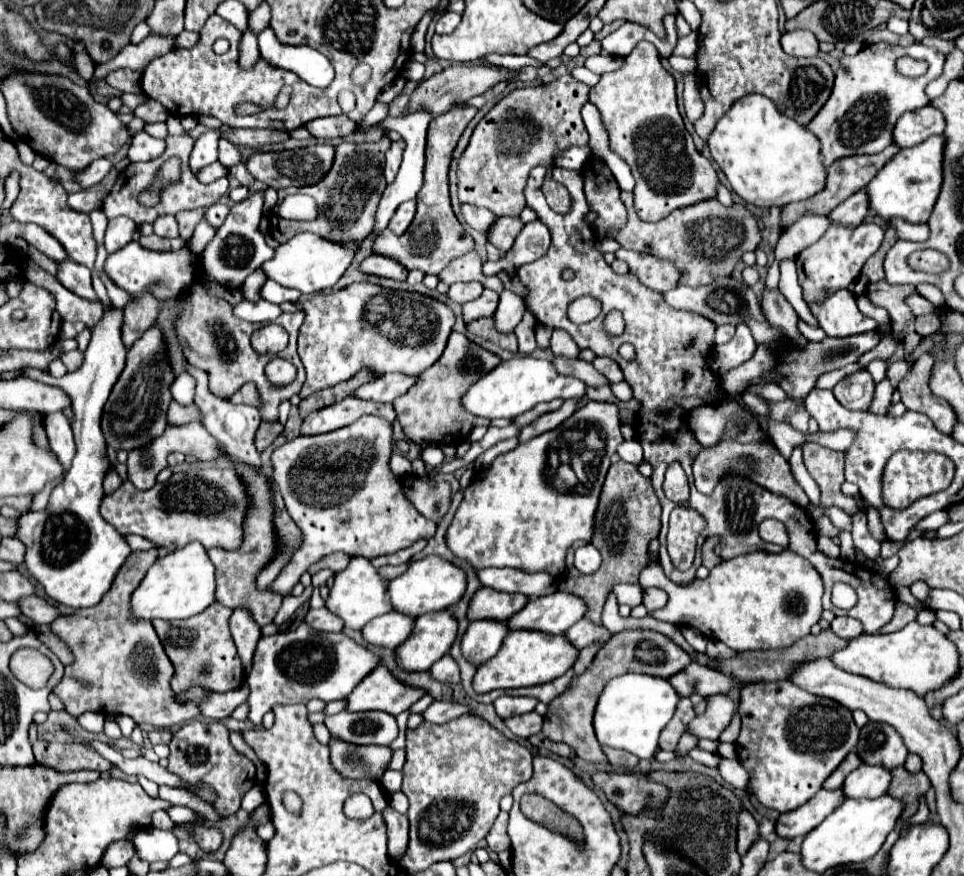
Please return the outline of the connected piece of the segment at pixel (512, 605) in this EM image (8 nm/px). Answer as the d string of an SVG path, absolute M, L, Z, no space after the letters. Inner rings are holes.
M481 587L469 603L467 619L491 619L491 621L507 621L513 613L517 613L529 599L521 593L499 593L495 589Z

